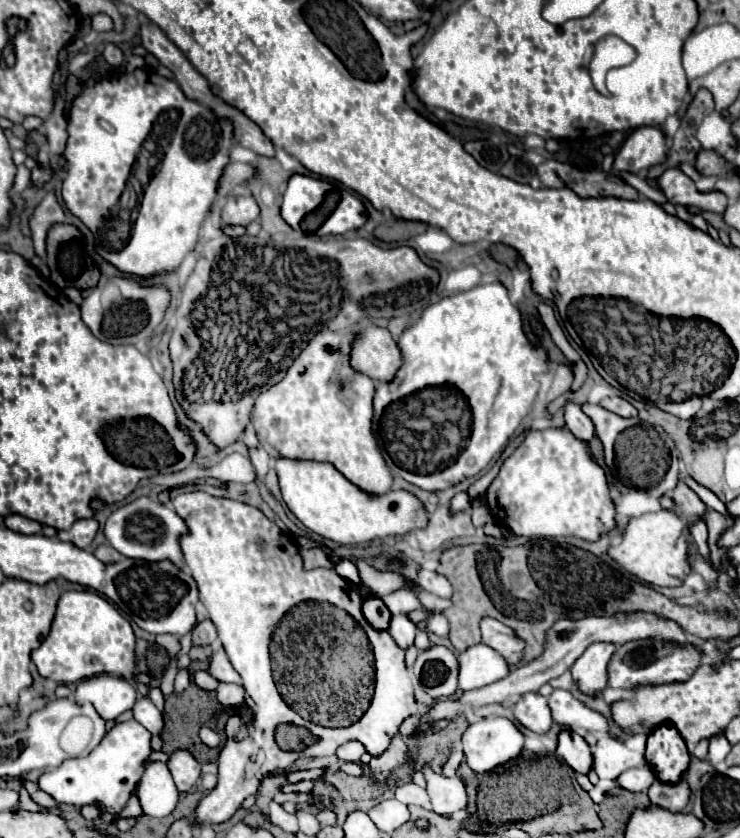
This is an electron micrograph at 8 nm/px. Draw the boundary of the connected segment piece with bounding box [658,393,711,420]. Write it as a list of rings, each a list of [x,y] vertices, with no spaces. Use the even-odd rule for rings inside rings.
[[[711,393],[703,395],[703,396],[693,396],[693,398],[688,398],[684,400],[684,402],[679,403],[670,403],[664,402],[658,405],[663,411],[671,412],[673,416],[677,416],[677,418],[684,418],[684,420],[690,420],[701,410],[701,406],[703,406],[703,398],[711,398]],[[687,401],[687,404],[686,404]],[[700,401],[701,403],[697,403]]]

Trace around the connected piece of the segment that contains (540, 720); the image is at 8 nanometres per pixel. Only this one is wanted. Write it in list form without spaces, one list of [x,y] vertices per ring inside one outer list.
[[[537,692],[523,694],[523,698],[513,706],[513,714],[525,728],[539,734],[545,734],[553,724],[549,700]]]

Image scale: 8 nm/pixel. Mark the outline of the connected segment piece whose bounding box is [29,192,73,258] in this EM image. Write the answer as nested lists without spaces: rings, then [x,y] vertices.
[[[49,192],[43,202],[37,206],[29,226],[33,232],[33,242],[35,242],[35,254],[39,258],[45,258],[45,238],[47,238],[47,230],[55,224],[55,222],[73,222],[73,216],[63,208],[63,204],[59,202],[55,192]]]

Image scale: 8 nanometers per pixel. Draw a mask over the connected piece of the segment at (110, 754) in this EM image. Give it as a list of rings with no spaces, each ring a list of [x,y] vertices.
[[[137,720],[121,722],[115,724],[111,732],[105,734],[103,742],[87,758],[67,760],[61,766],[45,772],[39,778],[39,786],[47,794],[51,794],[57,802],[73,806],[87,806],[91,802],[99,802],[105,812],[117,814],[127,804],[131,792],[137,788],[149,754],[151,754],[151,732]]]

